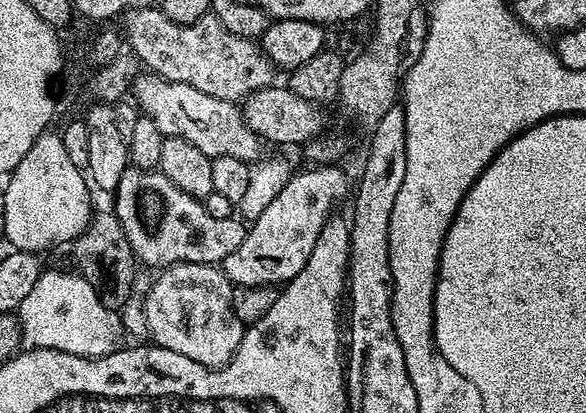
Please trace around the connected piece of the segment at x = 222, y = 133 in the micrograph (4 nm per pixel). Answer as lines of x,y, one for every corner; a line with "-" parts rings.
150,72
135,75
133,101
146,118
161,128
164,138
189,140
189,144
201,148
201,152
212,160
236,157
251,164
260,157
261,139
250,130
242,109
236,103
217,100
217,96
208,96
205,92
197,92
197,88
189,88
189,84
170,82

